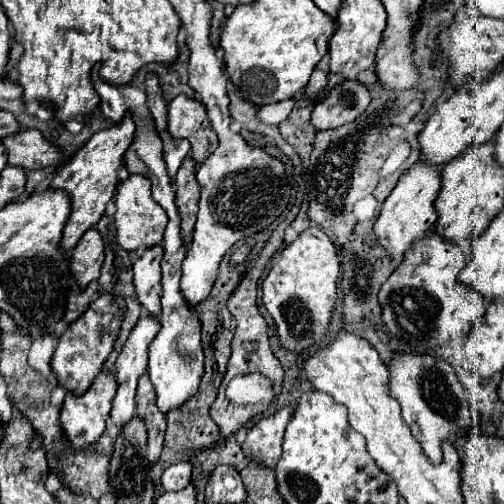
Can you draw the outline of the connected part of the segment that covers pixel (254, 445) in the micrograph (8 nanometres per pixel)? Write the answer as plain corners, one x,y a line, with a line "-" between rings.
284,406
272,416
264,416
256,422
256,426
248,432
248,438
244,442
244,454
250,460
260,460
268,468
274,468
282,454
282,438
286,424
290,422
296,406

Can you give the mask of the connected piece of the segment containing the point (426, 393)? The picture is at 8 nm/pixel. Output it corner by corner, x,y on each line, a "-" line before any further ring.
398,352
388,362
388,370
390,396
400,402
404,422
412,430
412,436
422,444
426,456
436,464
442,460
442,440
452,440
462,458
462,444
466,442
466,432
470,430
470,404
464,396
460,380
454,374
454,368
446,360
430,354

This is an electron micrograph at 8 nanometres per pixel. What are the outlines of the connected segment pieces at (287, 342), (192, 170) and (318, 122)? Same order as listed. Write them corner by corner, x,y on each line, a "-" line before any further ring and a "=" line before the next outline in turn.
302,232
286,246
270,274
262,282
264,306
274,318
280,344
290,352
302,352
322,342
336,306
336,288
340,280
340,258
336,244
326,232
=
186,156
182,160
182,168
178,168
174,184
176,184
176,204
182,218
182,238
184,242
192,242
200,198
200,186
196,182
196,162
192,160
192,156
=
358,80
340,84
330,96
316,104
312,112
312,126
316,130
330,130
354,122
370,104
370,92

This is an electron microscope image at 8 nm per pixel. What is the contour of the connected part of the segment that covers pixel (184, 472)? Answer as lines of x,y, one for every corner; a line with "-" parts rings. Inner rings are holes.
178,462
164,470
162,474
162,486
164,490
182,490
190,484
192,476
192,464
190,462

